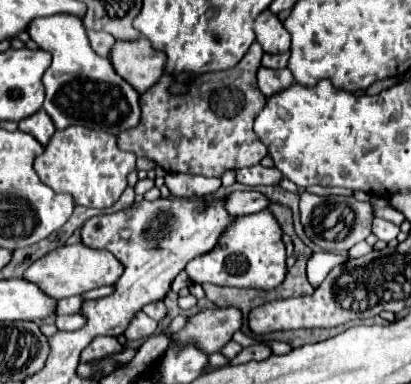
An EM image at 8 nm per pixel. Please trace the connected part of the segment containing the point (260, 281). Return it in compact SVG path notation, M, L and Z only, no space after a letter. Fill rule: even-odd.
M270 210L250 216L240 216L220 238L218 246L188 262L186 272L194 282L212 282L218 286L236 288L276 288L286 276L286 248L282 244L282 230Z

